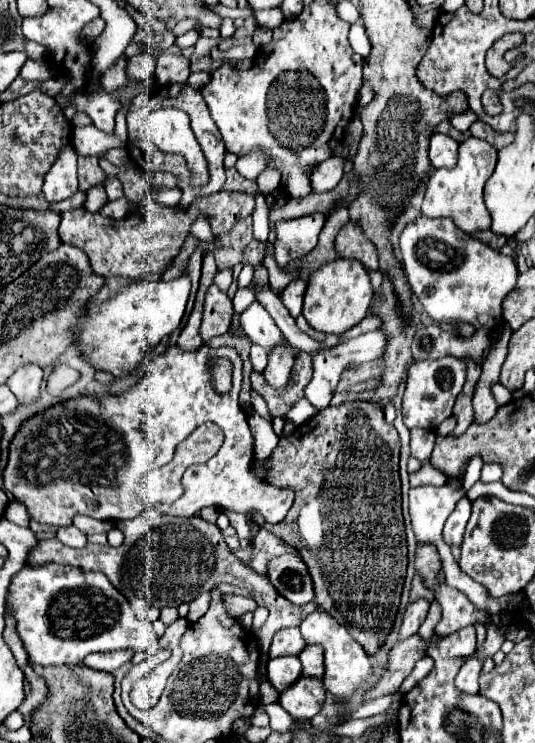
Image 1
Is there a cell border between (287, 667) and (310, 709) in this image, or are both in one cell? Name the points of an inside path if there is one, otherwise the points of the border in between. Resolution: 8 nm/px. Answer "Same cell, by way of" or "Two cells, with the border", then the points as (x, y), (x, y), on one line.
Two cells, with the border (281, 693), (284, 690), (286, 690), (286, 688), (289, 688), (292, 684), (294, 684), (294, 682), (297, 682), (300, 679), (300, 676), (303, 675)

